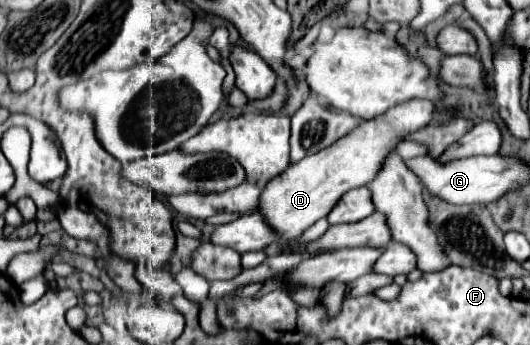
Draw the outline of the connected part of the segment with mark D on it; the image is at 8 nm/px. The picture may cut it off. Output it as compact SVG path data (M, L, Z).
M413 99L409 103L401 103L379 119L361 123L355 131L341 137L331 147L297 163L291 163L281 175L265 185L259 197L259 213L263 215L265 223L275 231L277 239L285 243L299 239L315 221L329 215L345 191L363 187L373 181L385 155L403 139L403 135L409 135L427 125L431 121L431 115L431 101Z

